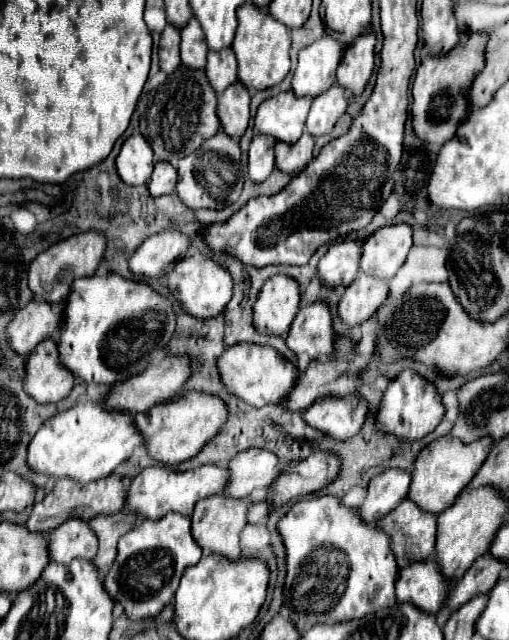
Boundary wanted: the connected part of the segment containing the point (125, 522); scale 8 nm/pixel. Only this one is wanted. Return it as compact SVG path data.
M120 511L110 517L98 515L88 521L90 529L94 531L94 535L98 539L98 555L92 561L98 567L100 575L104 575L110 569L110 565L114 563L116 543L122 535L126 535L134 527L134 521L136 521L136 517L128 515L126 511Z

